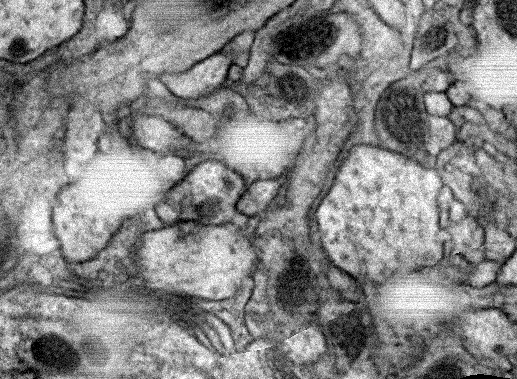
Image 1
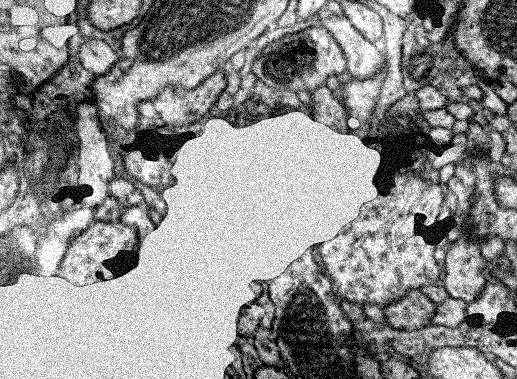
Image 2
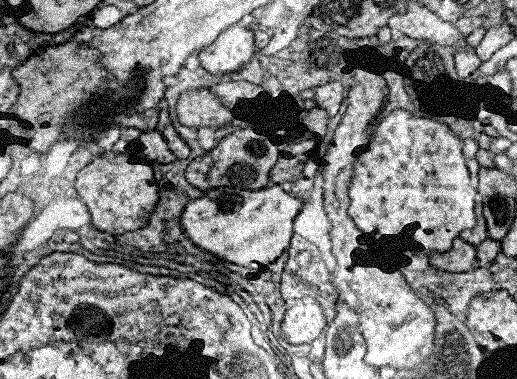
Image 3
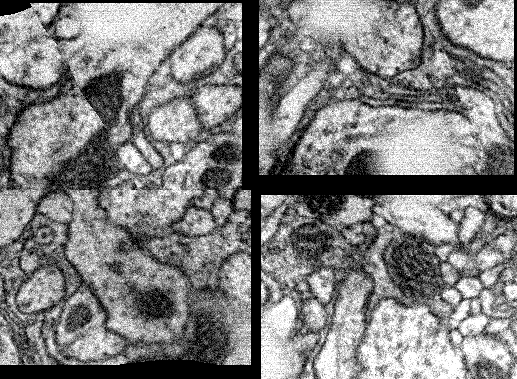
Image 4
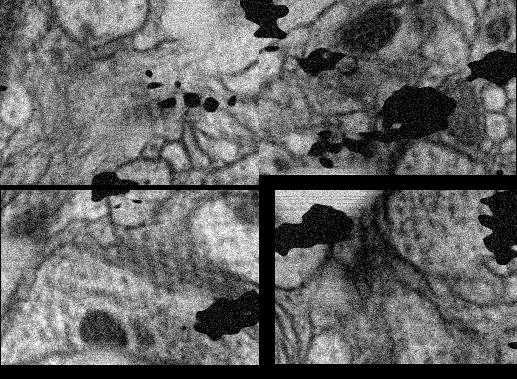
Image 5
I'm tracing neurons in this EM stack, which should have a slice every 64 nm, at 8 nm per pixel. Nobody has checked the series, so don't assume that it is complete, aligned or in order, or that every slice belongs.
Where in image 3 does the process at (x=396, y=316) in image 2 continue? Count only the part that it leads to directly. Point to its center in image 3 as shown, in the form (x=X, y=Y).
(x=460, y=258)

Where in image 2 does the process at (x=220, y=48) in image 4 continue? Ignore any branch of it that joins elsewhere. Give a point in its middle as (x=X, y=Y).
(x=182, y=109)

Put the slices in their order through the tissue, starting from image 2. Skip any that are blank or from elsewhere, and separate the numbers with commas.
2, 1, 5, 3, 4

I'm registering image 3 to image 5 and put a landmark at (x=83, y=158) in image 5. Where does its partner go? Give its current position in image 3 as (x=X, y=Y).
(x=50, y=147)

